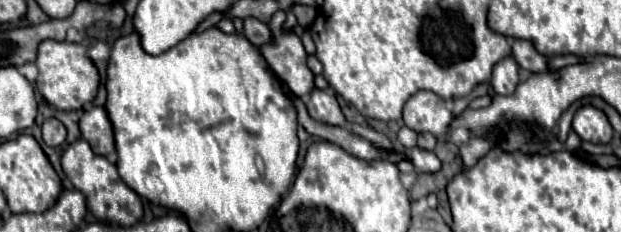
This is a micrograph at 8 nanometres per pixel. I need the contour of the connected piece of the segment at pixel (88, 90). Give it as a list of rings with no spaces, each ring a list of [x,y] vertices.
[[[43,41],[37,49],[37,61],[39,69],[37,77],[37,89],[45,97],[45,101],[61,111],[77,111],[85,103],[91,103],[99,89],[99,71],[95,63],[87,57],[87,47],[81,43],[67,43],[67,41]]]

